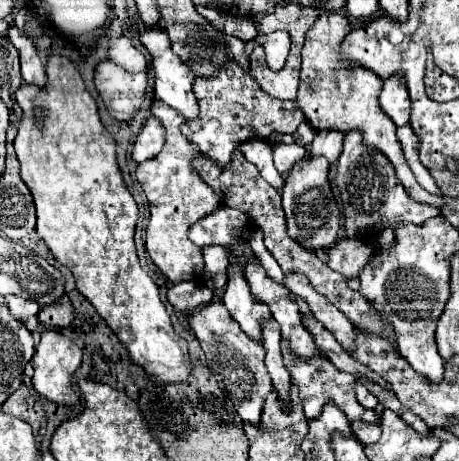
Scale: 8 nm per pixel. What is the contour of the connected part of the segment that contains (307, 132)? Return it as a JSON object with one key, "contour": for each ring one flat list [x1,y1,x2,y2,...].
{"contour":[[303,121,303,123,297,127,297,131,293,133,293,137,295,137,295,143,299,143,299,145,303,145,303,147,309,147,311,141,313,141,313,137,315,137,315,133,313,133,311,125,309,125,307,121]]}

